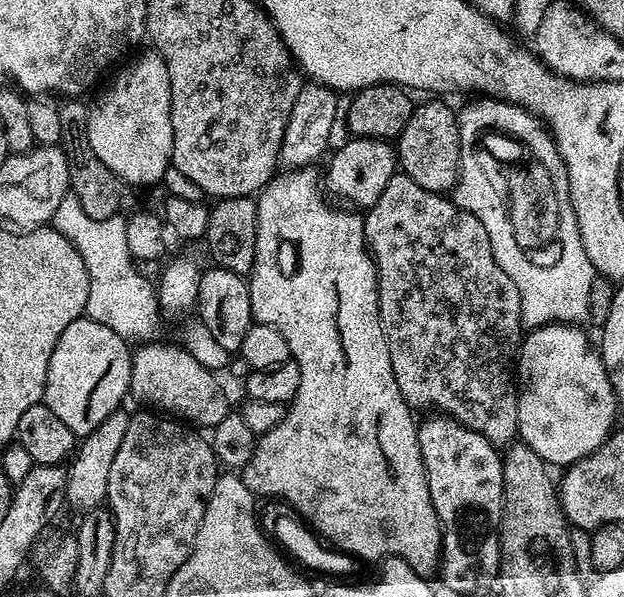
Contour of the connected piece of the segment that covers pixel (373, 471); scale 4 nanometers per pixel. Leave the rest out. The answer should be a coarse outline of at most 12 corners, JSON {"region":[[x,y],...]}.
{"region":[[317,167],[257,200],[299,389],[243,469],[358,560],[441,562],[377,267]]}

